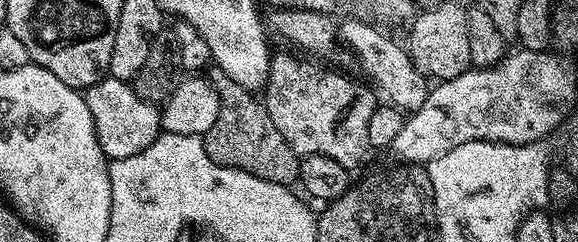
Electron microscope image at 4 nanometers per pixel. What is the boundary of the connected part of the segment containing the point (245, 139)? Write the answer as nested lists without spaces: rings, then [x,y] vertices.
[[[219,75],[217,79],[216,87],[220,98],[220,114],[216,114],[216,122],[212,122],[212,126],[206,131],[204,137],[208,158],[212,158],[212,162],[216,162],[220,166],[244,170],[256,178],[264,178],[273,184],[293,185],[298,179],[300,158],[291,150],[288,142],[284,142],[284,137],[280,135],[280,130],[276,130],[276,125],[273,124],[265,103],[259,97],[257,100],[254,97],[257,95],[247,88],[245,84],[232,82],[230,77],[223,75]]]

